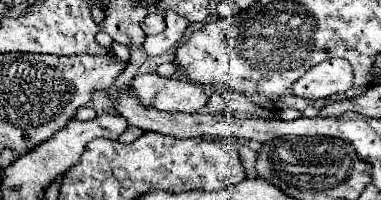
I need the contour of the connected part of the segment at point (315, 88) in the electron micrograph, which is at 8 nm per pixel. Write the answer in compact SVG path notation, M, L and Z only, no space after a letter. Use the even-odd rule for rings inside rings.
M329 58L317 66L313 66L307 74L303 74L295 84L295 96L319 100L329 98L333 94L343 94L353 86L353 70L349 62L339 58Z

